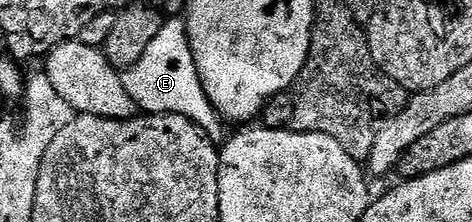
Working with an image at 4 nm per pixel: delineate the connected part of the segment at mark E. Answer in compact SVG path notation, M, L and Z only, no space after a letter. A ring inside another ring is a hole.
M165 19L162 30L154 37L154 42L146 46L146 54L134 62L123 73L126 94L134 98L137 109L148 114L162 116L181 116L194 122L213 144L223 145L226 139L225 125L222 117L216 112L216 107L206 98L200 75L194 62L194 54L188 41L188 25L183 19Z

